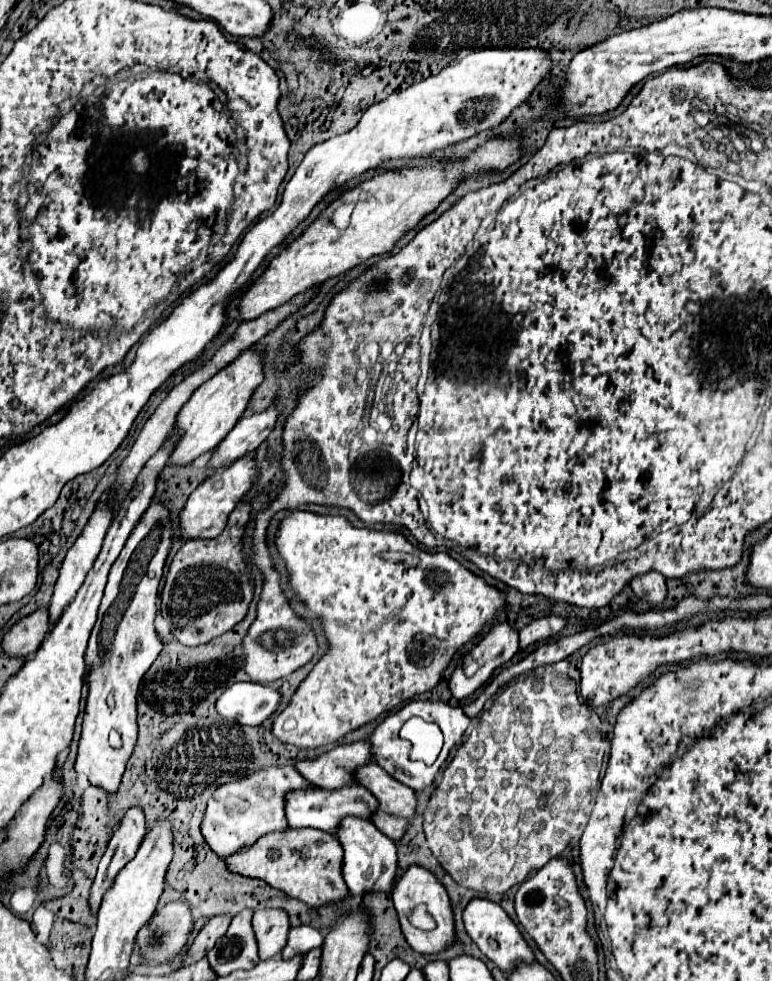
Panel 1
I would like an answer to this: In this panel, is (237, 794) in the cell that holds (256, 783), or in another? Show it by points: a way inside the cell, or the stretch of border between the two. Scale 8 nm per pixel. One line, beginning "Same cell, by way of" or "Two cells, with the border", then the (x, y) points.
Same cell, by way of (246, 785)

